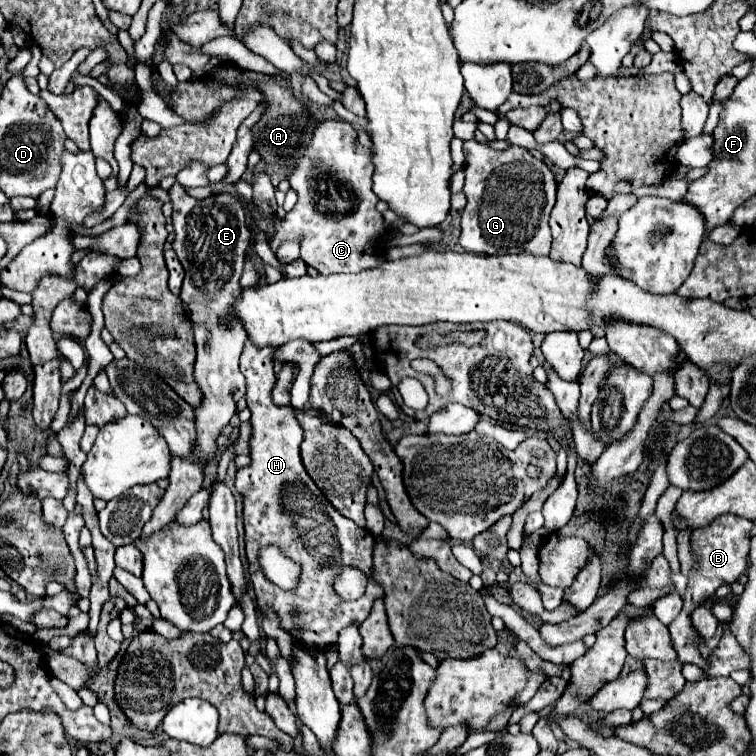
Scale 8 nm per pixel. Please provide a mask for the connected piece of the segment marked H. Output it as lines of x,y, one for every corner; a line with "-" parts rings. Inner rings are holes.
249,340
245,342
241,354
241,372
247,380
247,408
251,410
251,464
237,472
237,490
245,498
245,544
249,578
253,582
259,610
273,608
281,616
281,626
287,632
297,634
303,644
319,650
327,650
339,636
339,632
349,626
349,622
361,624
377,598
383,598
383,588
371,578
373,574
373,544
375,538
365,528
359,528
353,520
343,518
323,492
315,486
303,468
299,446
301,446
301,426
295,420
291,406
275,406
271,400
271,386
275,386
273,370
275,348
259,348
-
261,546
281,546
289,558
301,562
303,574
295,592
285,592
273,586
261,568
257,566
257,550
-
343,566
357,566
369,578
367,590
357,600
343,600
333,590
333,578

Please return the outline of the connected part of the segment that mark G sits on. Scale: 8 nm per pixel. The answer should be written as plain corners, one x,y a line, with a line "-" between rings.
469,140
463,144
465,152
465,186
463,192
467,196
467,206
461,214
461,236
459,244
467,252
477,254
549,254
551,250
551,234
549,234
549,212
555,204
557,182
547,164
533,158
527,148
511,146
507,150
493,150
485,144

